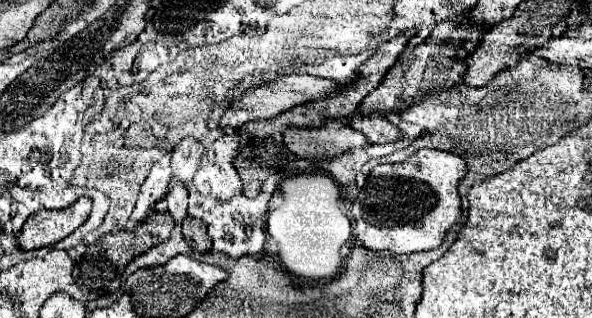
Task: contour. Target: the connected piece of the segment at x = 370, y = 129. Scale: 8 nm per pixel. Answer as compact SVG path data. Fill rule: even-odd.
M355 113L351 123L349 123L353 129L361 131L371 143L395 143L399 139L403 139L403 131L393 125L389 119L381 117L381 115L359 115Z

